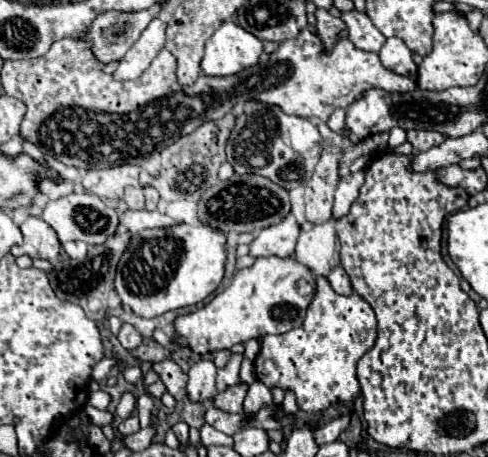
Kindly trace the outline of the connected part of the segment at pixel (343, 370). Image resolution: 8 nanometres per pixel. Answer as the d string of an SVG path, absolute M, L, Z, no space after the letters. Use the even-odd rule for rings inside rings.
M315 276L317 290L315 296L307 308L305 320L299 328L293 328L279 336L263 336L263 350L259 350L257 358L253 360L253 372L259 382L263 382L267 388L281 388L291 390L297 398L299 410L305 412L321 412L337 402L351 402L361 394L361 384L357 380L357 362L363 358L365 352L369 352L377 338L377 320L373 314L373 308L357 294L337 294L329 280L323 276Z

